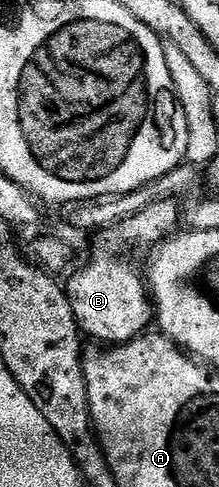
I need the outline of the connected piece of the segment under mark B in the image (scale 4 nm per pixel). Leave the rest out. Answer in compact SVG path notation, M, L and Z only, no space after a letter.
M175 199L156 200L144 210L132 215L131 218L123 220L114 228L107 228L95 235L94 250L90 266L80 269L65 285L65 293L71 302L72 313L75 314L76 324L79 325L83 335L98 339L102 344L119 346L135 340L137 336L143 335L148 324L151 325L154 310L151 306L150 296L143 275L132 266L128 256L132 250L138 248L155 247L163 243L170 235L175 233L175 226L180 222L180 206Z

